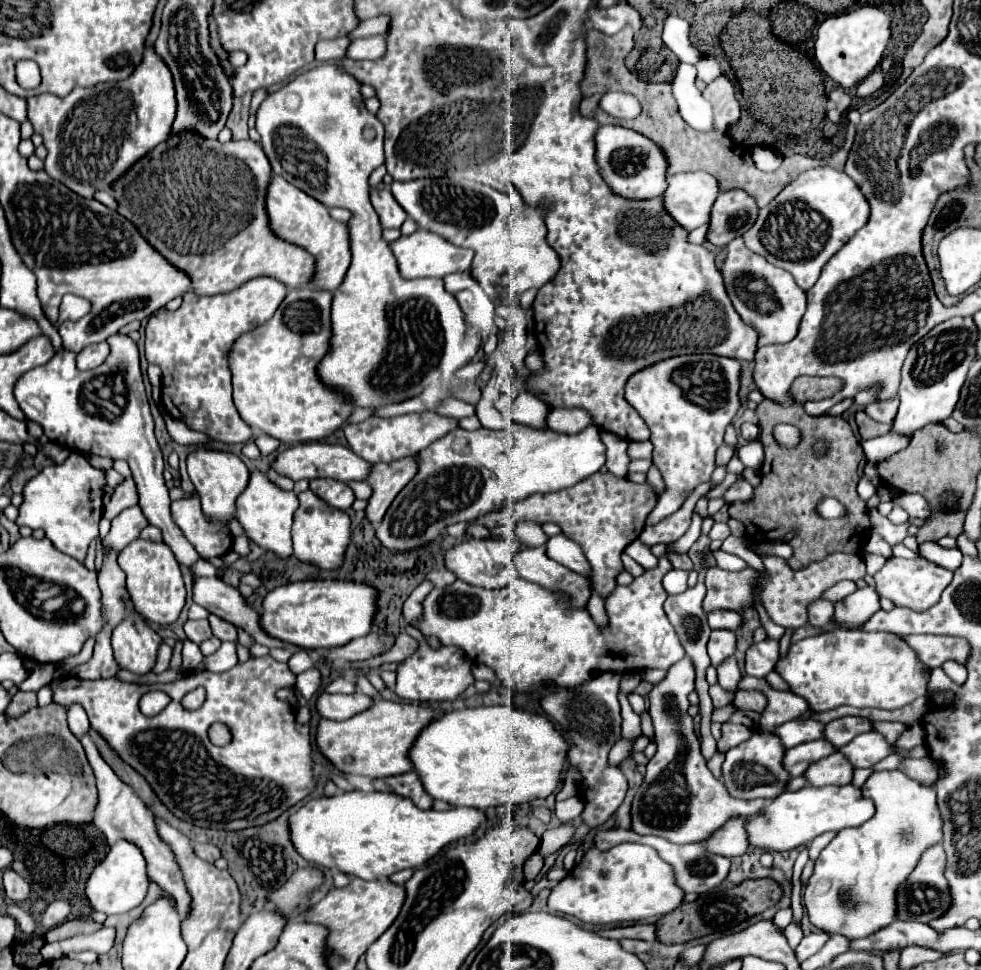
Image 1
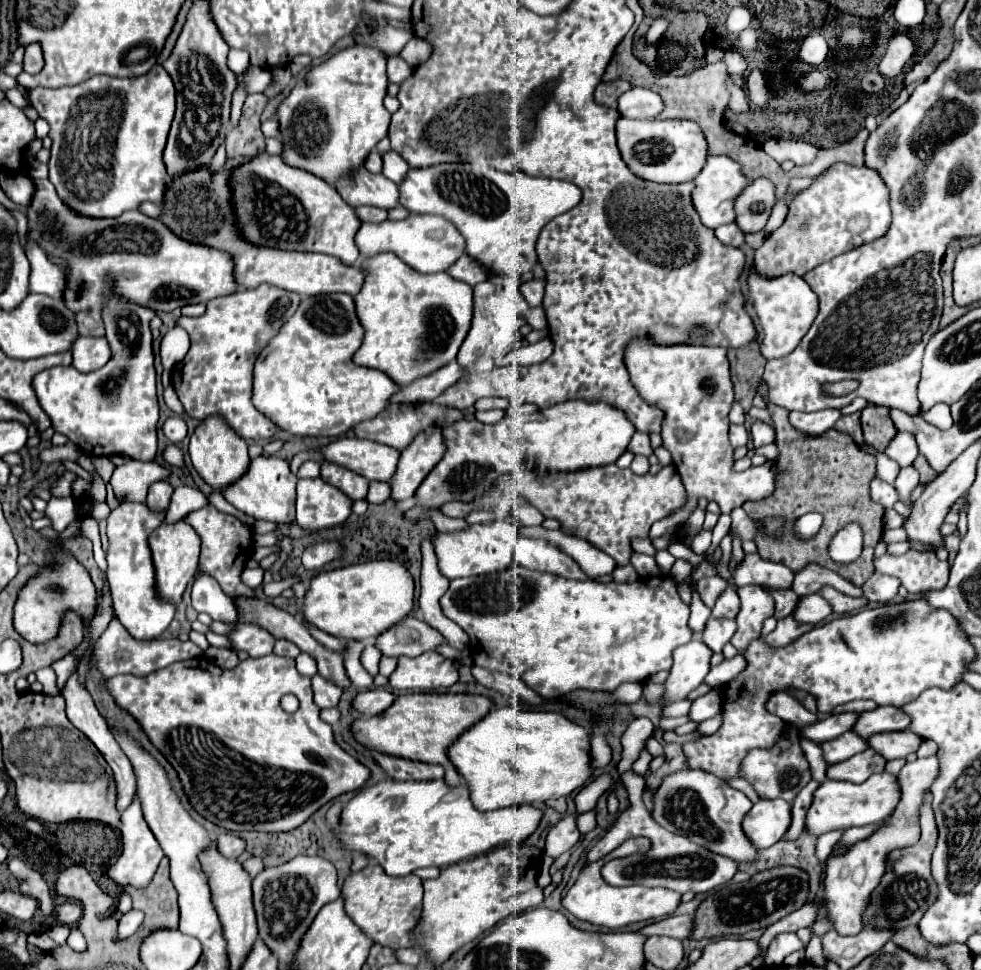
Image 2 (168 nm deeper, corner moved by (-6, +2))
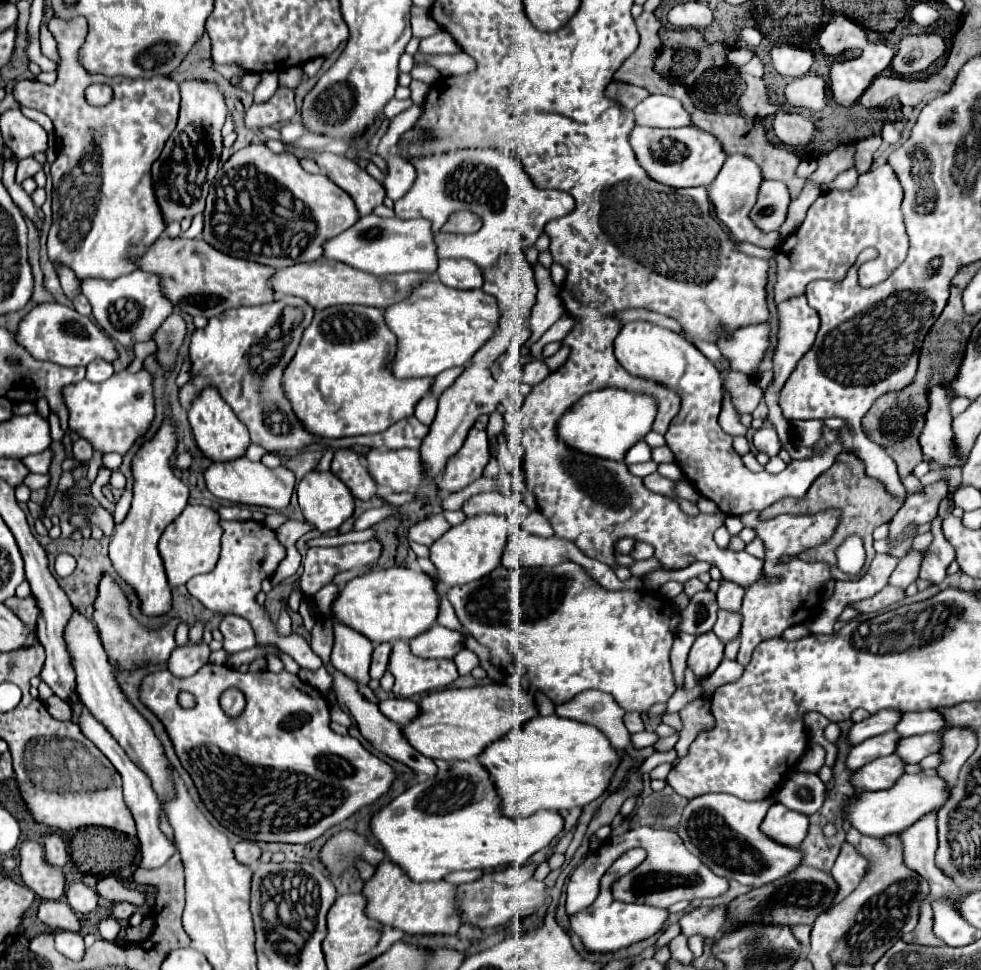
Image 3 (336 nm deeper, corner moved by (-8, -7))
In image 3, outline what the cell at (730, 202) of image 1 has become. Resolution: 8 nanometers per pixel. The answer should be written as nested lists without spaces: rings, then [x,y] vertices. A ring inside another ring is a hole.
[[[762,181],[758,191],[758,201],[750,211],[750,219],[760,231],[776,231],[788,213],[790,195],[780,181]]]

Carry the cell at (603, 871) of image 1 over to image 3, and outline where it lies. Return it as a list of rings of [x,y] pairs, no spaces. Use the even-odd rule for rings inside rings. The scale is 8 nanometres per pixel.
[[[638,847],[626,851],[620,859],[616,859],[616,863],[603,875],[602,881],[600,881],[600,893],[594,899],[594,903],[590,907],[570,915],[572,931],[582,939],[582,943],[584,943],[584,947],[588,951],[608,953],[608,951],[616,951],[616,949],[628,947],[632,943],[638,943],[638,941],[644,941],[644,939],[656,935],[662,929],[662,925],[666,923],[668,909],[658,909],[658,907],[648,907],[648,905],[634,905],[634,903],[622,903],[622,901],[616,901],[612,897],[612,893],[610,893],[610,883],[635,869],[642,863],[644,857],[646,857],[646,851],[642,851]]]

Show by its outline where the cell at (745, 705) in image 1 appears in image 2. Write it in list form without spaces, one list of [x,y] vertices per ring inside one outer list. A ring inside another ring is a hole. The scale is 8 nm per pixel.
[[[786,692],[772,694],[770,700],[768,700],[768,704],[766,704],[766,708],[768,708],[772,714],[780,716],[782,720],[790,722],[794,728],[804,728],[804,726],[810,726],[812,722],[818,720],[816,714],[808,712],[794,696],[790,696],[790,694],[786,694]]]

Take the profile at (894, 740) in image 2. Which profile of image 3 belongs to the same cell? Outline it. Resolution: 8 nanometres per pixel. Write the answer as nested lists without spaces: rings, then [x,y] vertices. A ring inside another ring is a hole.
[[[936,733],[906,737],[906,739],[900,739],[898,741],[894,753],[904,763],[920,763],[926,755],[940,751],[940,741],[942,741],[942,737],[936,735]]]

